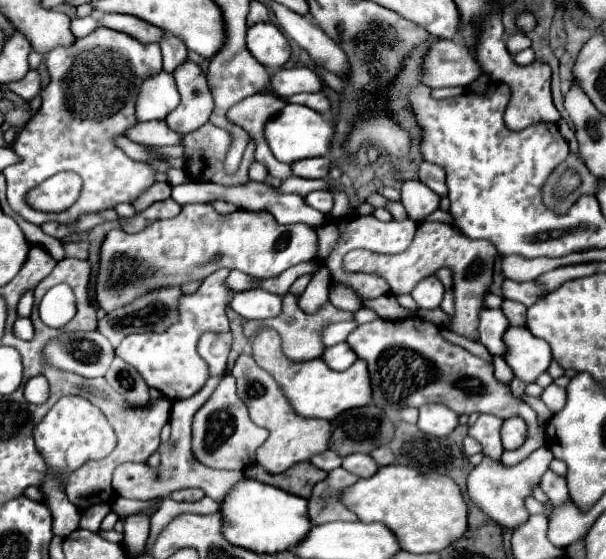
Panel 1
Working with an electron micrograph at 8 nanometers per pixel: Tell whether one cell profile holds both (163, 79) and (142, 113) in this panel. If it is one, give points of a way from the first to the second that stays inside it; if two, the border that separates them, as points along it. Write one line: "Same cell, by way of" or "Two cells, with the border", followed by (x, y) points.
Same cell, by way of (159, 99)

